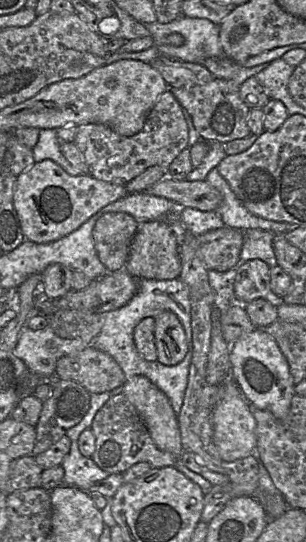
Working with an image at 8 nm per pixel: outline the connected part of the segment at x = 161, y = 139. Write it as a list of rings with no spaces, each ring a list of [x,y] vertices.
[[[170,90],[160,95],[150,111],[144,127],[133,136],[122,136],[104,124],[77,125],[74,143],[82,153],[89,174],[101,181],[125,185],[147,168],[160,166],[168,169],[171,163],[188,146],[189,128],[184,108]]]

